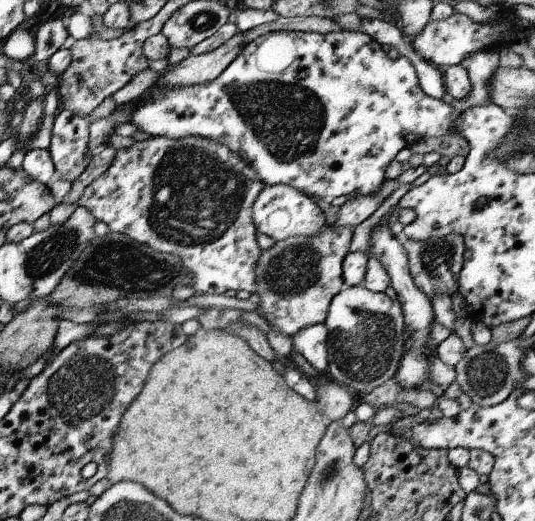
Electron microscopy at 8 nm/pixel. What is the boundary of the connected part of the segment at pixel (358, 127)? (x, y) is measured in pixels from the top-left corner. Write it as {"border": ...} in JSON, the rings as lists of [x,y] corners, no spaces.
{"border":[[[273,32],[260,35],[258,39],[244,46],[241,53],[234,59],[213,81],[202,83],[202,85],[186,85],[186,87],[158,87],[158,89],[146,90],[140,97],[140,105],[132,111],[130,123],[136,125],[140,132],[143,131],[150,136],[168,137],[170,139],[182,139],[182,137],[202,137],[210,141],[221,142],[229,147],[233,153],[238,153],[250,166],[254,167],[260,179],[265,185],[290,185],[298,191],[302,191],[308,197],[320,197],[326,201],[332,201],[336,197],[346,197],[358,191],[358,195],[372,195],[380,189],[390,163],[403,148],[412,147],[423,137],[442,137],[443,135],[454,135],[456,133],[453,123],[464,111],[454,110],[448,103],[429,97],[422,91],[418,75],[412,63],[406,57],[389,59],[387,53],[382,49],[378,41],[371,39],[366,33],[329,32],[326,34],[317,32]]]}

